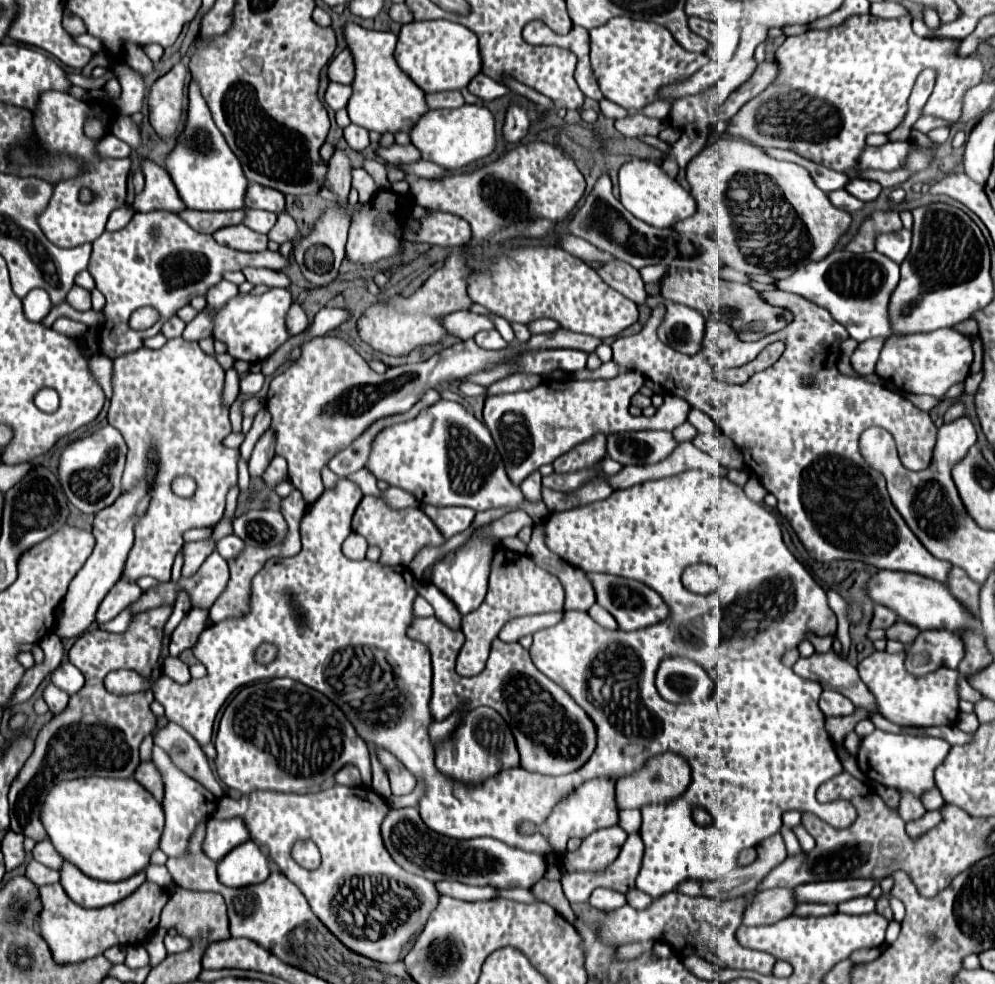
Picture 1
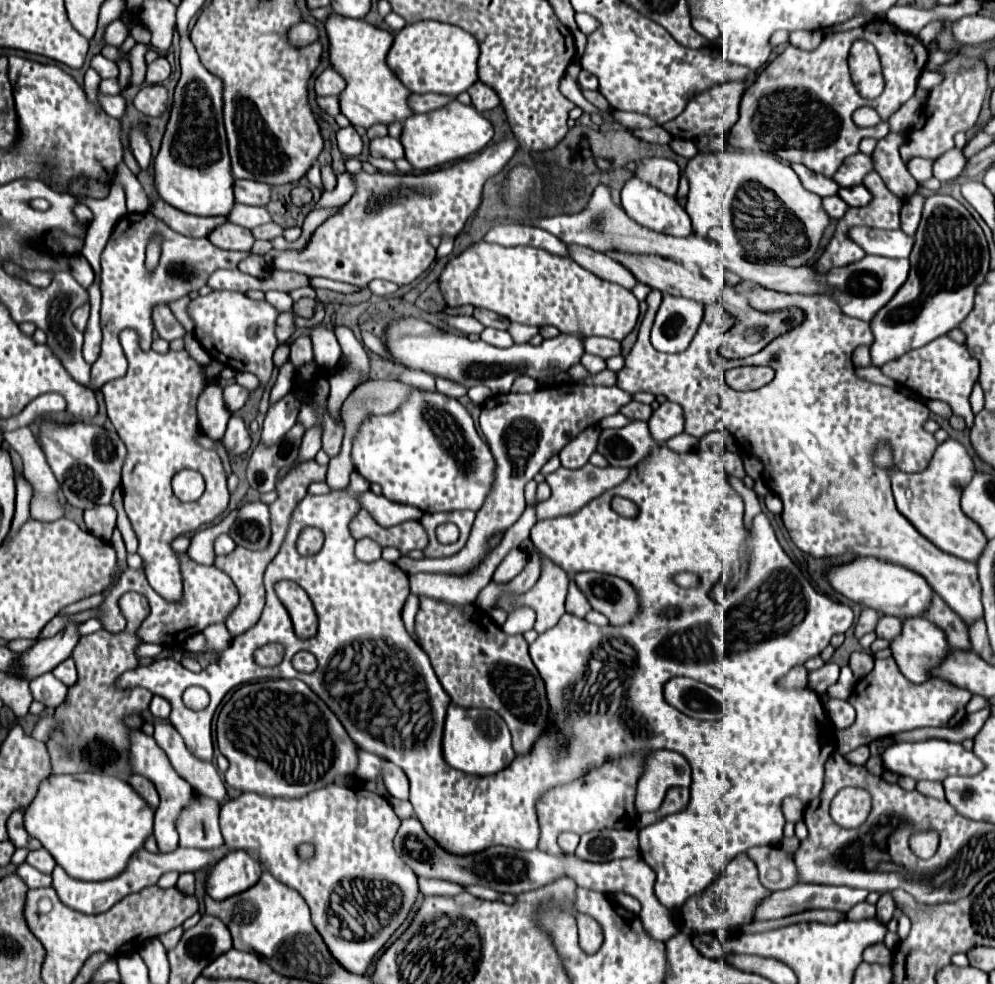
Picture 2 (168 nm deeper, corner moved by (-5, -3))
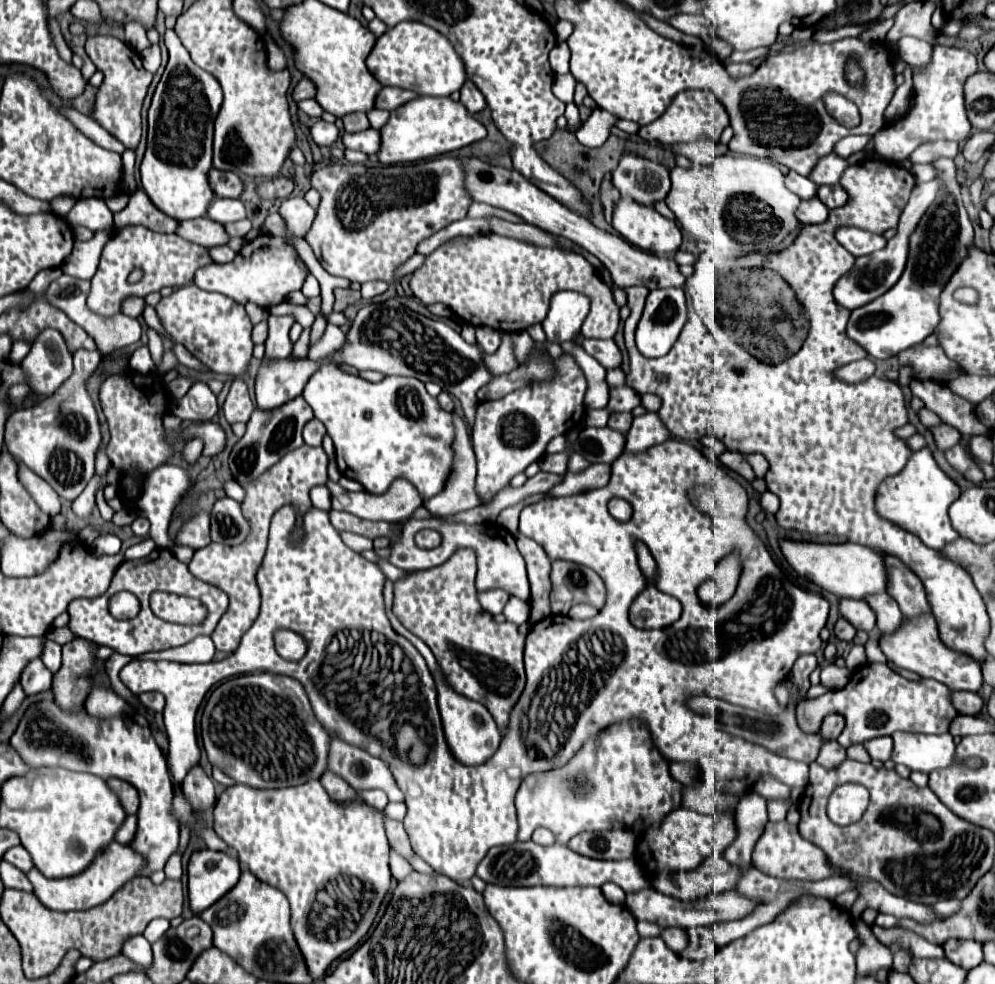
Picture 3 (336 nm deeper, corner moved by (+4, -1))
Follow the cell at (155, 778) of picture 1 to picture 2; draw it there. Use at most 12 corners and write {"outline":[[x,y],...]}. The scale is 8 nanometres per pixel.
{"outline":[[130,776],[128,784],[150,808],[158,806],[154,784],[142,776]]}

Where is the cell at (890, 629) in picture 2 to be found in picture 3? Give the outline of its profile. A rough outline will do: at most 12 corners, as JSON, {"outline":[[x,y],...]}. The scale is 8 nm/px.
{"outline":[[841,600],[841,616],[873,632],[877,618],[863,600]]}

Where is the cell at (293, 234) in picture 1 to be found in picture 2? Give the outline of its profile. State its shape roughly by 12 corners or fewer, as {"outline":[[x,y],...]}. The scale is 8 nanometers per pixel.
{"outline":[[262,224],[252,230],[256,240],[272,240],[284,232],[278,224]]}

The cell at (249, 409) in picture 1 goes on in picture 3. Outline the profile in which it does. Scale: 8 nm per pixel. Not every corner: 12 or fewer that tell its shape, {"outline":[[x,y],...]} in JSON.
{"outline":[[215,422],[191,426],[181,436],[203,438],[203,454],[221,454],[225,430]]}

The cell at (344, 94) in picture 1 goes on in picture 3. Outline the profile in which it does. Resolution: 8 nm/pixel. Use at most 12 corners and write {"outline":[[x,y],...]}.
{"outline":[[301,100],[299,106],[307,116],[321,118],[323,108],[317,100]]}

